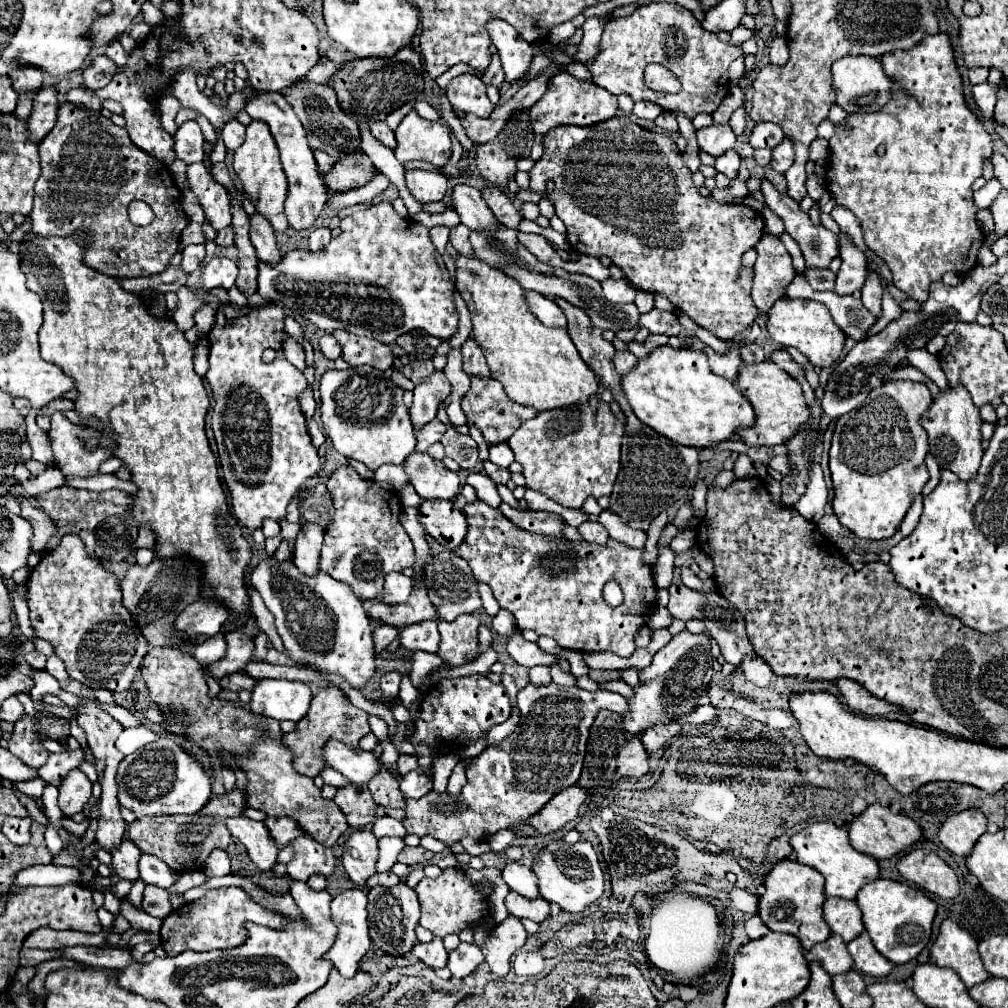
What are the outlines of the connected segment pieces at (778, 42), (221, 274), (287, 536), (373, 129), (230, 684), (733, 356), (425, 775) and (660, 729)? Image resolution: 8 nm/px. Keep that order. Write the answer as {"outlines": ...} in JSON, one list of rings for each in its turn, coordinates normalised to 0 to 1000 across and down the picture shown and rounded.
{"outlines":[[[[768,35],[763,45],[764,63],[768,64],[779,64],[783,60],[783,49],[778,37]]],[[[216,255],[204,261],[202,267],[192,269],[185,283],[187,285],[194,285],[194,287],[228,287],[234,279],[234,261],[224,257],[224,255]]],[[[279,515],[276,519],[279,522],[279,531],[281,535],[286,536],[293,541],[293,536],[298,527],[299,521],[287,519],[284,515]]],[[[373,120],[373,122],[367,122],[367,132],[383,146],[387,148],[393,148],[393,136],[391,136],[391,130],[381,122],[381,120]]],[[[240,666],[230,668],[230,670],[224,670],[224,672],[220,672],[216,678],[218,678],[218,682],[220,682],[222,686],[232,686],[232,688],[236,688],[236,686],[240,686],[240,684],[250,686],[252,680],[254,680],[254,676],[252,676],[248,670],[240,668]]],[[[726,338],[726,344],[722,350],[710,350],[708,346],[700,344],[698,350],[702,352],[702,358],[704,358],[704,364],[710,372],[714,374],[720,374],[722,378],[730,380],[730,374],[732,374],[732,368],[734,368],[734,362],[736,362],[736,354],[734,354],[734,340],[732,338]]],[[[421,763],[407,765],[397,773],[397,785],[401,791],[409,791],[409,793],[421,791],[423,787],[429,785],[429,765],[427,767]]],[[[675,717],[651,719],[651,721],[647,721],[647,723],[641,723],[641,725],[637,727],[635,735],[637,735],[639,743],[641,743],[641,745],[643,745],[643,749],[645,749],[645,747],[653,745],[655,741],[659,741],[663,733],[667,733],[669,729],[673,729],[673,727],[675,727],[675,723],[677,723],[677,719],[675,719]]]]}

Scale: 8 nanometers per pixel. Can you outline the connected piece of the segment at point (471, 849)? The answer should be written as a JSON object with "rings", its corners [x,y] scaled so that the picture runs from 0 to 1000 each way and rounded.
{"rings":[[[461,830],[457,832],[456,836],[467,849],[475,849],[486,844],[486,839],[483,834],[474,834],[467,830]]]}

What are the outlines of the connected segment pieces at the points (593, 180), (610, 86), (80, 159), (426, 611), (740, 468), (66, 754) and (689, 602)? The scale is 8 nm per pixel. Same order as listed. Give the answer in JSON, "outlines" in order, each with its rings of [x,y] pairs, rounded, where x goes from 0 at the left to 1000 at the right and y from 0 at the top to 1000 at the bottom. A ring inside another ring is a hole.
{"outlines":[[[[607,116],[603,120],[597,120],[593,124],[587,124],[587,126],[569,126],[569,124],[563,124],[563,136],[560,138],[548,138],[550,132],[542,134],[540,136],[540,144],[542,144],[542,150],[538,154],[536,160],[532,160],[532,164],[528,166],[526,170],[526,188],[528,189],[538,189],[538,191],[544,191],[544,197],[550,201],[552,205],[552,213],[560,219],[562,223],[562,235],[565,239],[565,245],[567,249],[573,249],[577,253],[589,253],[589,255],[605,255],[609,263],[613,263],[623,281],[629,283],[631,287],[637,287],[637,289],[643,289],[643,291],[655,291],[659,295],[665,297],[665,301],[679,309],[690,322],[698,324],[700,328],[704,328],[706,332],[710,332],[712,336],[716,338],[726,338],[736,326],[740,326],[742,322],[748,320],[748,316],[754,313],[754,307],[750,307],[746,295],[744,295],[744,287],[746,287],[746,265],[738,265],[736,263],[736,253],[746,247],[754,235],[756,235],[756,229],[758,229],[758,219],[754,215],[752,209],[740,205],[740,203],[726,203],[726,201],[718,201],[714,203],[708,195],[696,195],[692,191],[692,188],[688,186],[687,182],[687,172],[685,168],[679,164],[677,160],[677,152],[671,148],[669,140],[659,134],[659,132],[649,132],[649,130],[643,130],[643,128],[637,128],[635,124],[627,122],[625,118],[621,116]]],[[[647,3],[633,7],[625,17],[607,19],[601,23],[593,55],[581,61],[581,68],[587,74],[587,82],[599,86],[607,94],[625,94],[627,100],[645,100],[655,104],[659,110],[677,112],[688,118],[694,112],[708,112],[720,96],[722,64],[736,55],[734,47],[726,47],[714,41],[708,33],[696,29],[688,15],[671,3]],[[643,63],[655,63],[665,68],[673,80],[675,90],[671,94],[653,92],[639,84],[639,66]]],[[[63,102],[63,104],[60,104],[60,108],[58,108],[58,118],[56,118],[54,128],[40,140],[38,150],[40,150],[40,166],[42,166],[42,172],[40,172],[40,178],[36,180],[36,186],[34,186],[34,205],[32,205],[32,211],[28,213],[28,217],[30,217],[30,221],[32,221],[32,227],[30,227],[32,233],[36,233],[36,235],[52,235],[52,233],[56,233],[56,235],[71,235],[71,231],[89,231],[89,233],[91,233],[91,239],[89,239],[89,243],[85,243],[85,249],[83,249],[83,263],[87,263],[89,267],[95,267],[95,269],[99,269],[99,271],[103,271],[103,273],[109,273],[109,275],[145,275],[145,273],[161,271],[161,269],[167,265],[169,255],[175,251],[179,231],[181,231],[181,227],[187,223],[187,215],[185,215],[185,211],[183,211],[181,205],[179,205],[181,191],[179,191],[177,184],[171,180],[167,166],[161,164],[159,160],[155,160],[151,154],[143,152],[141,148],[133,146],[133,144],[127,140],[125,128],[115,126],[109,118],[101,116],[101,112],[83,110],[83,108],[79,108],[79,106],[73,106],[73,104]],[[135,197],[147,201],[147,203],[151,205],[153,213],[155,213],[155,217],[153,217],[149,223],[145,223],[145,225],[133,223],[133,221],[129,219],[129,215],[127,215],[127,203],[129,203],[131,199],[135,199]]],[[[421,576],[411,580],[411,586],[401,600],[381,600],[379,602],[377,596],[369,598],[365,602],[365,612],[373,614],[381,620],[389,620],[389,622],[403,622],[403,620],[417,618],[423,614],[435,614],[431,600],[427,598],[425,590],[423,590]]],[[[734,451],[732,457],[728,459],[728,471],[730,475],[744,475],[748,473],[748,461],[742,451]]],[[[81,743],[52,747],[52,749],[48,749],[48,755],[38,763],[38,767],[46,777],[58,781],[63,775],[63,771],[67,769],[67,765],[75,763],[81,755],[83,755]]],[[[667,578],[663,582],[663,586],[665,586],[663,606],[667,608],[667,612],[671,612],[675,616],[696,614],[698,620],[700,620],[700,628],[710,634],[710,638],[714,640],[714,646],[716,646],[716,650],[718,650],[718,654],[722,658],[732,662],[736,658],[736,654],[746,648],[746,640],[744,640],[742,632],[740,632],[740,618],[738,618],[734,606],[730,606],[726,602],[726,598],[722,594],[718,594],[718,590],[714,590],[714,586],[704,584],[704,586],[696,588],[696,586],[681,582],[679,578],[673,578],[673,580]]]]}

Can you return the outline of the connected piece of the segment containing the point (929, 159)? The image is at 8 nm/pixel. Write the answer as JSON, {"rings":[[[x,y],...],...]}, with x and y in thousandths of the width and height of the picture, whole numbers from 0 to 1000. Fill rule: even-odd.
{"rings":[[[929,33],[925,37],[917,37],[917,41],[901,51],[887,51],[881,55],[875,55],[875,66],[879,74],[885,78],[885,98],[867,112],[847,112],[841,114],[835,122],[829,122],[829,132],[823,138],[823,156],[821,156],[821,170],[819,170],[819,180],[821,180],[821,189],[825,191],[827,199],[839,207],[843,207],[853,223],[855,223],[855,233],[863,249],[867,249],[885,269],[887,273],[887,283],[897,289],[903,297],[907,299],[919,299],[921,297],[921,285],[925,279],[933,279],[937,271],[946,269],[946,271],[960,271],[968,261],[970,261],[970,247],[976,241],[976,233],[972,231],[972,225],[968,223],[968,205],[964,199],[964,180],[974,174],[976,162],[984,156],[984,136],[978,130],[974,118],[958,104],[956,98],[956,88],[954,88],[954,76],[948,66],[946,59],[946,49],[942,43],[942,37],[938,33]],[[897,86],[905,86],[907,92],[903,94],[897,90]]]}

